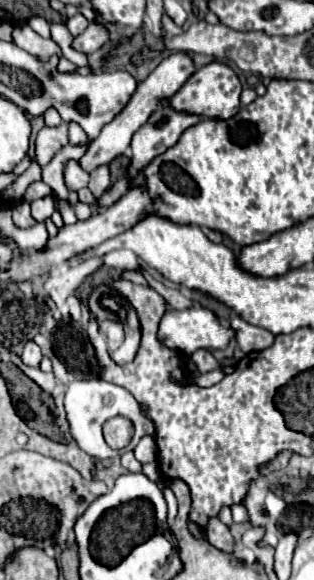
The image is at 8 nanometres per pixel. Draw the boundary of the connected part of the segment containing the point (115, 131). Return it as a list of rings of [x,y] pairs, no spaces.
[[[173,53],[169,57],[165,57],[151,73],[145,81],[141,81],[133,93],[133,97],[129,99],[129,103],[125,105],[125,109],[103,127],[103,131],[99,133],[99,137],[89,145],[87,153],[81,157],[79,165],[85,171],[93,171],[99,165],[109,165],[115,157],[123,155],[129,151],[129,141],[133,137],[133,133],[137,133],[137,129],[141,129],[141,125],[145,125],[145,121],[149,121],[149,117],[153,115],[153,109],[157,109],[157,105],[165,99],[171,99],[181,87],[183,83],[195,73],[193,61],[189,59],[189,55],[185,53]]]

